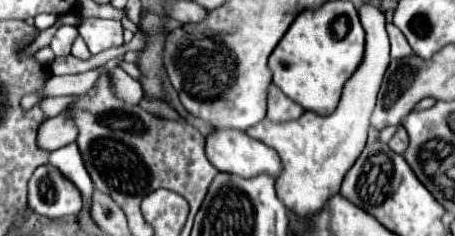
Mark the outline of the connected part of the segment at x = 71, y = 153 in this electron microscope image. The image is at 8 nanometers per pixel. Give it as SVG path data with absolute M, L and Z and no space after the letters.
M70 143L70 145L54 151L50 155L50 163L54 167L58 167L62 171L62 175L68 177L80 189L84 201L90 201L92 181L90 181L86 167L84 167L84 161L82 161L82 155L80 155L80 149L76 143Z

